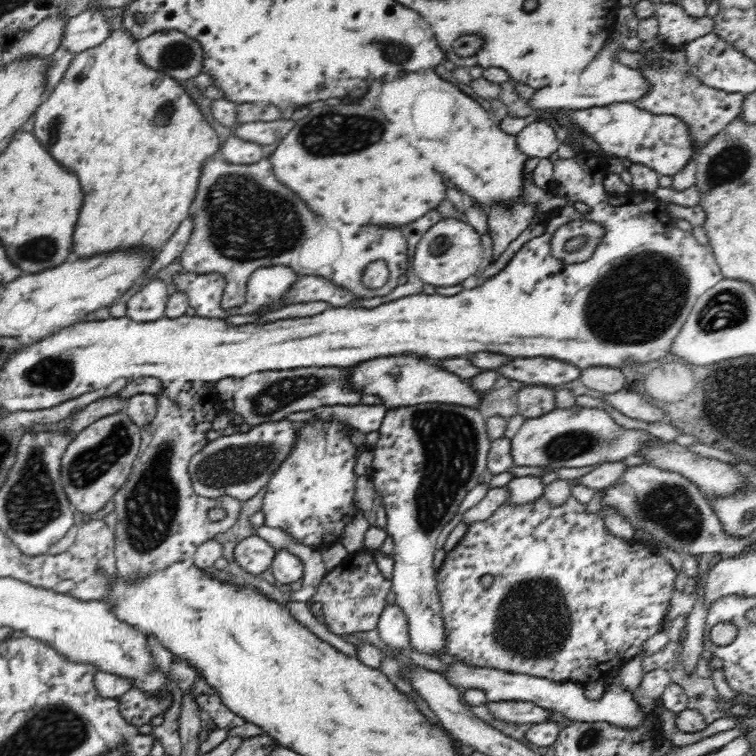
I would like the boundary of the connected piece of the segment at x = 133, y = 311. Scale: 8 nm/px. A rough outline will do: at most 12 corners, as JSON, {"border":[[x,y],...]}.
{"border":[[154,277],[127,301],[136,322],[164,317],[164,281]]}

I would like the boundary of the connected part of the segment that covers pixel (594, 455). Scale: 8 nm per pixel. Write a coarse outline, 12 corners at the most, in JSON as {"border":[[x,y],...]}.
{"border":[[603,410],[527,418],[514,466],[582,468],[636,454],[653,436]]}

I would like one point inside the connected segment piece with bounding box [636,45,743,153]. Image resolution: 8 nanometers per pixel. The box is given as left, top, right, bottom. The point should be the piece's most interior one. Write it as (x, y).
(674, 89)

